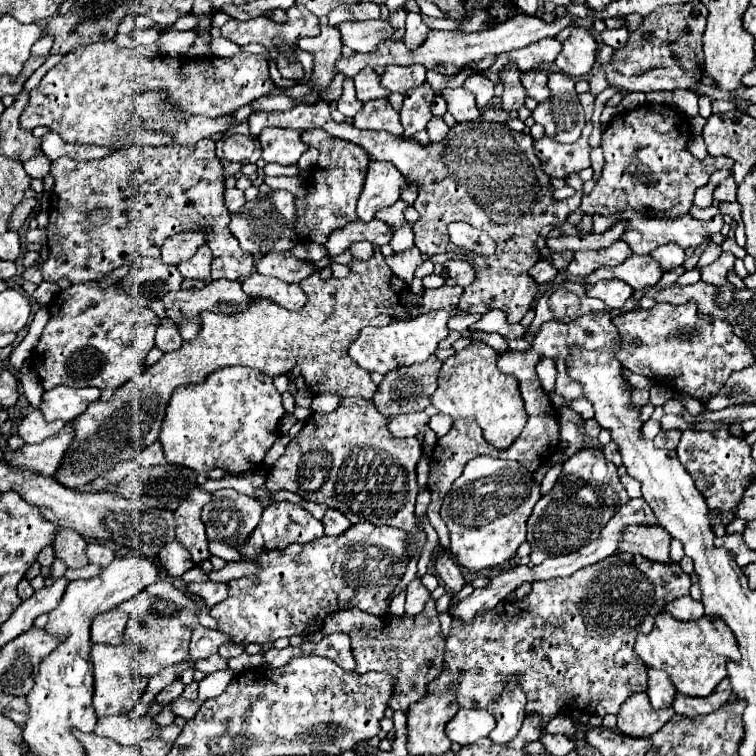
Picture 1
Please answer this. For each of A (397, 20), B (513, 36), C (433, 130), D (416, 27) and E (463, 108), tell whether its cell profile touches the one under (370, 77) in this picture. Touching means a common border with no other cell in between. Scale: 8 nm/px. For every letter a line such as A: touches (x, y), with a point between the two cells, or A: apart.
A: apart
B: touches (363, 68)
C: apart
D: apart
E: apart

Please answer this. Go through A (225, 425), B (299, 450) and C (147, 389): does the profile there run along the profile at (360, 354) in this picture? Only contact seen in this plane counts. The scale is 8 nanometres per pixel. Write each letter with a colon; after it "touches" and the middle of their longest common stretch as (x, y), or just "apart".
A: apart
B: apart
C: touches (357, 336)

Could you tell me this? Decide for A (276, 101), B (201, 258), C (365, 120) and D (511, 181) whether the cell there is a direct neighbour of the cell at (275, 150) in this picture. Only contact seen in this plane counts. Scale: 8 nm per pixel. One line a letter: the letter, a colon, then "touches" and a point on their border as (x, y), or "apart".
A: apart
B: apart
C: apart
D: touches (279, 127)

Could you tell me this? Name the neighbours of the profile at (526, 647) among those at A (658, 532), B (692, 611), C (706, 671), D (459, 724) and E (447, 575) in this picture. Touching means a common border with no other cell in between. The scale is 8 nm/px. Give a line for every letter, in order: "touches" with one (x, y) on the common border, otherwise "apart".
A: touches (644, 557)
B: touches (673, 600)
C: touches (644, 634)
D: touches (473, 708)
E: apart

